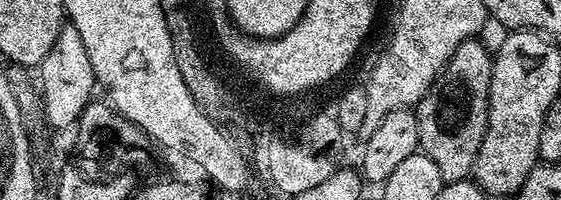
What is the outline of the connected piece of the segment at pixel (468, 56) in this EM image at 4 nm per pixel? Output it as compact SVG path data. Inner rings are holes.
M476 38L461 42L449 58L449 62L441 70L441 74L431 84L431 89L419 100L415 117L419 123L419 147L426 156L433 158L437 170L441 170L444 184L452 184L458 180L468 179L475 171L477 150L481 150L481 142L487 129L487 102L489 100L489 82L491 81L492 53Z

